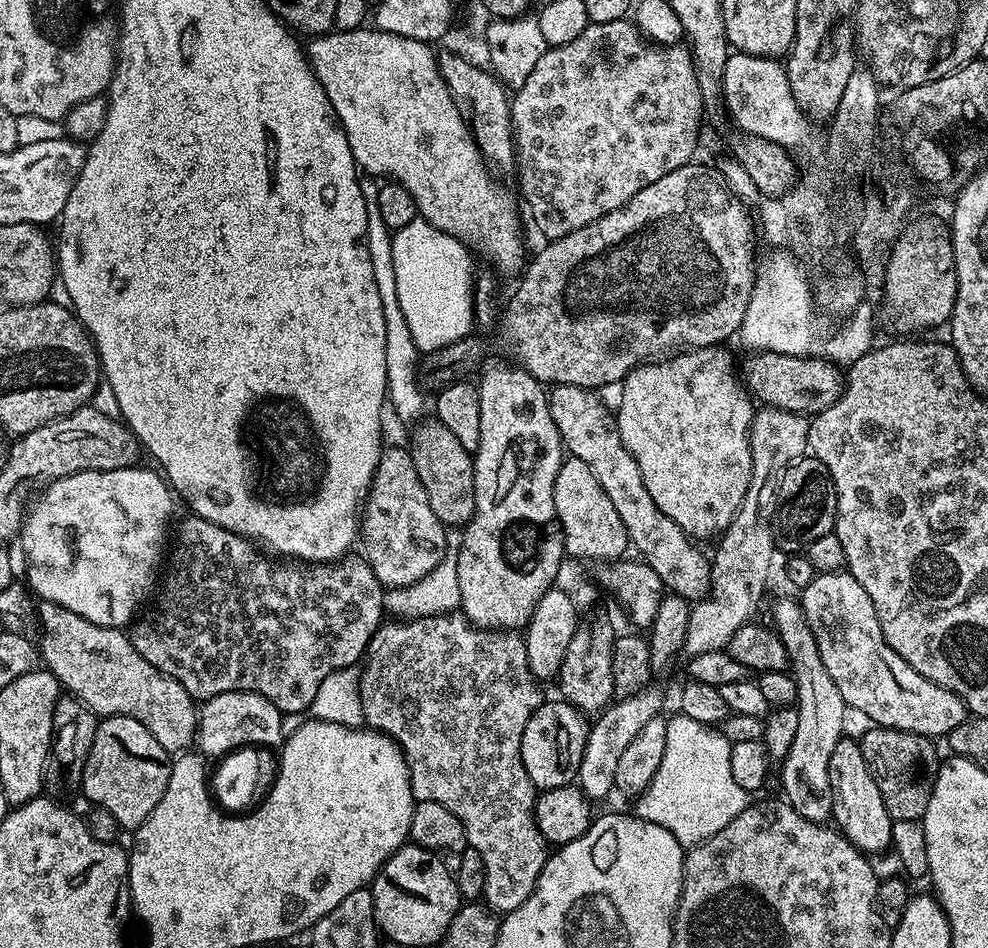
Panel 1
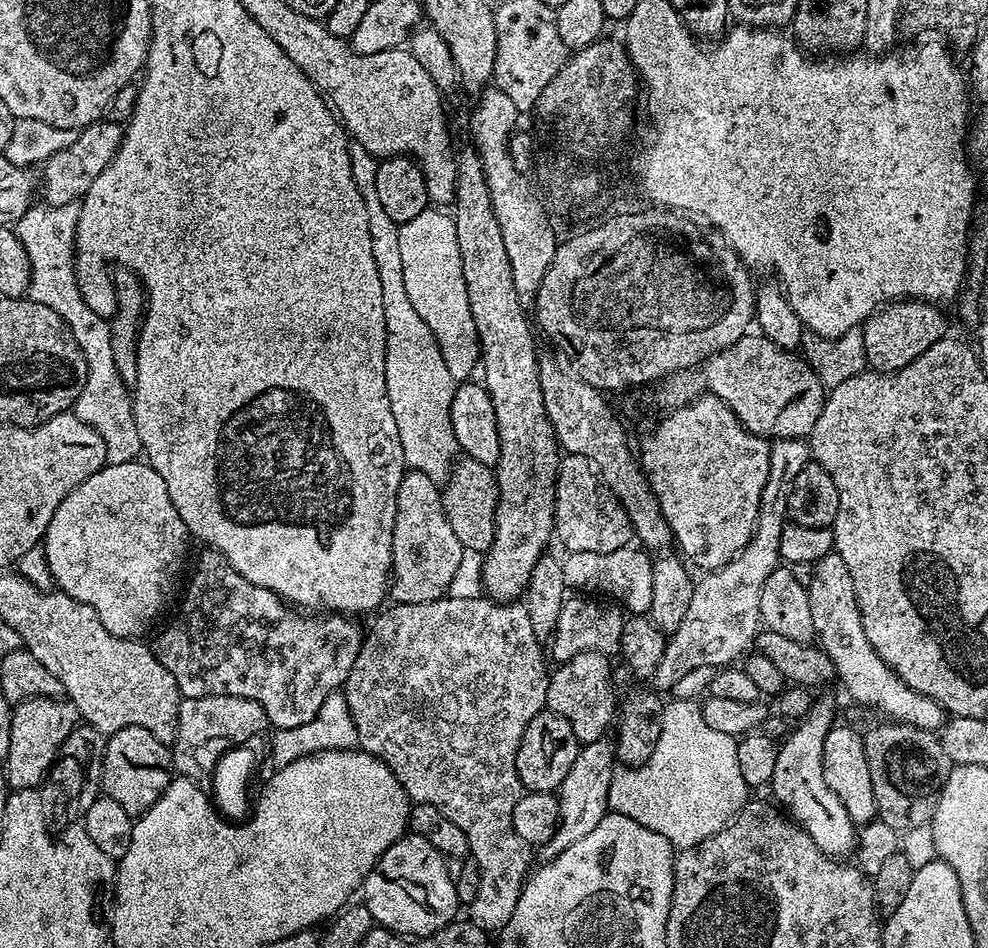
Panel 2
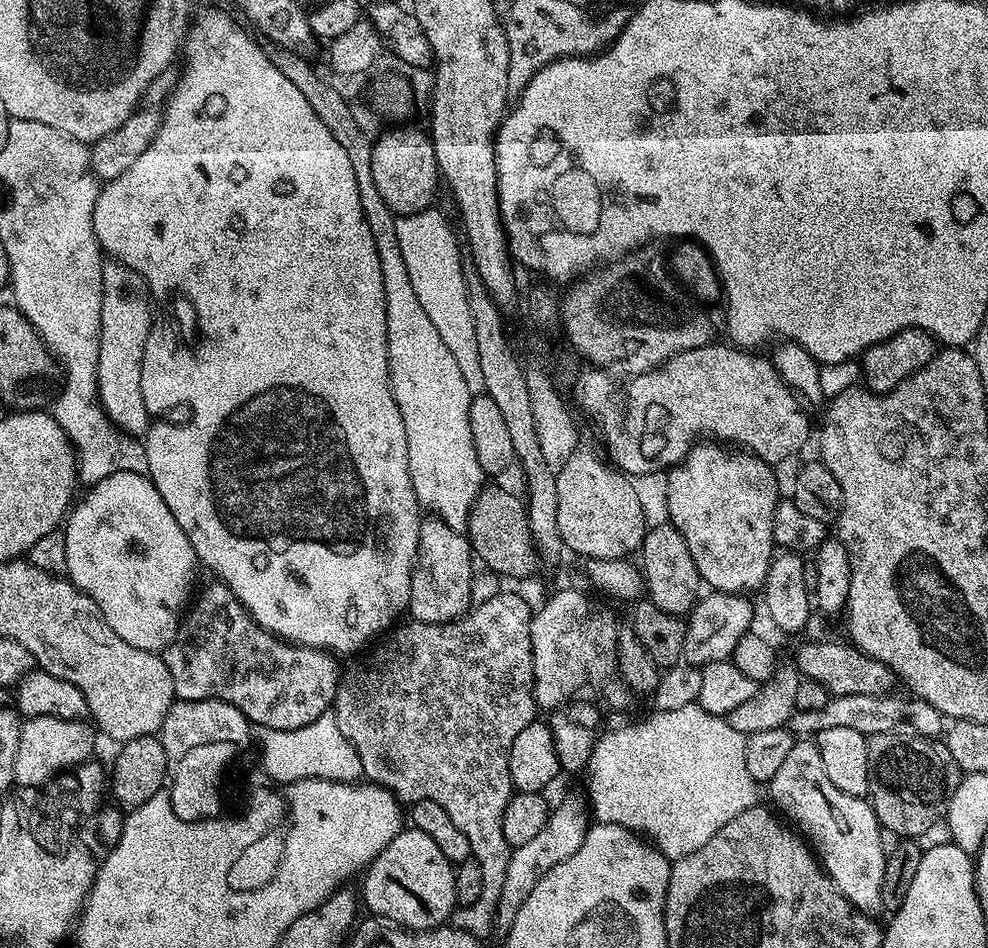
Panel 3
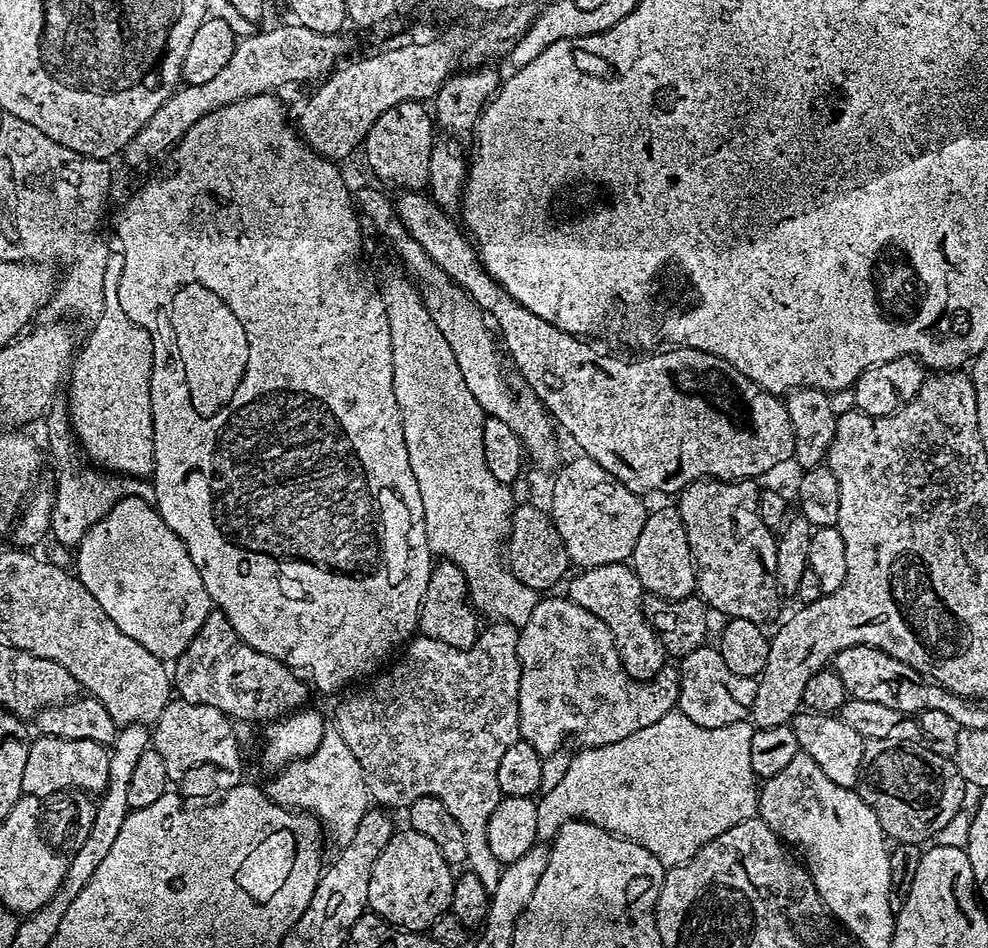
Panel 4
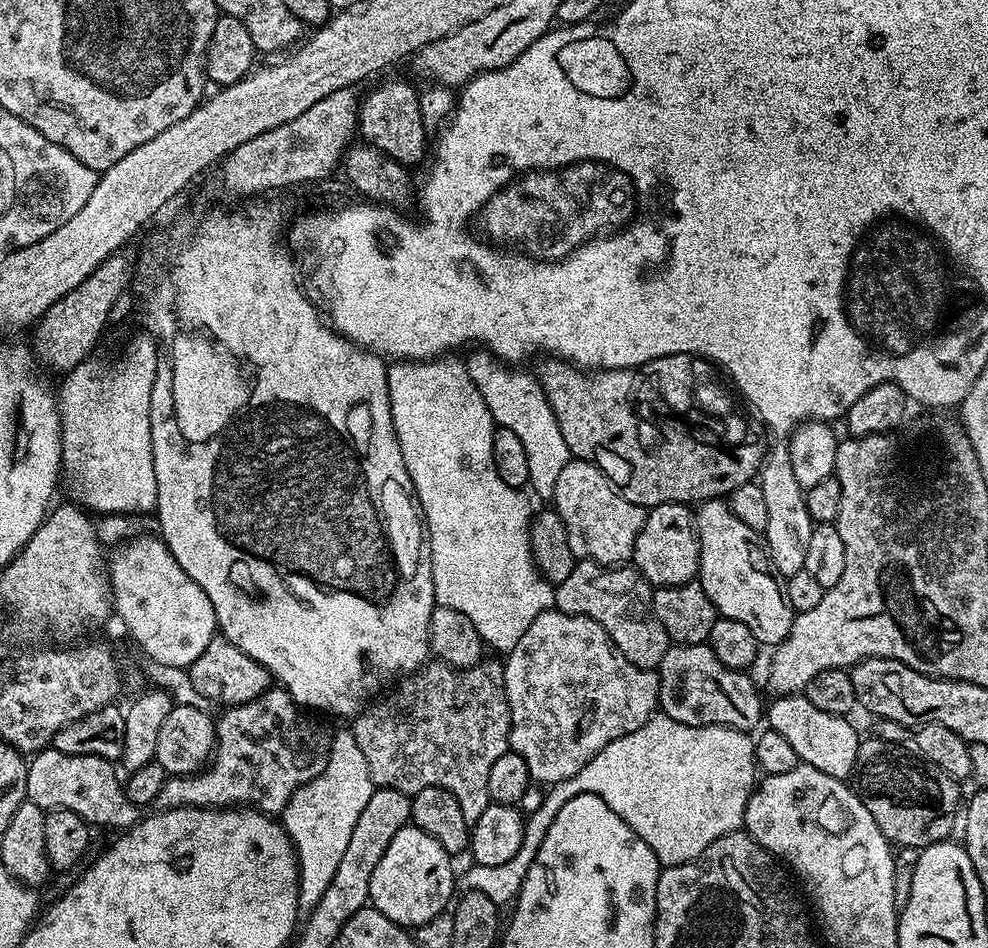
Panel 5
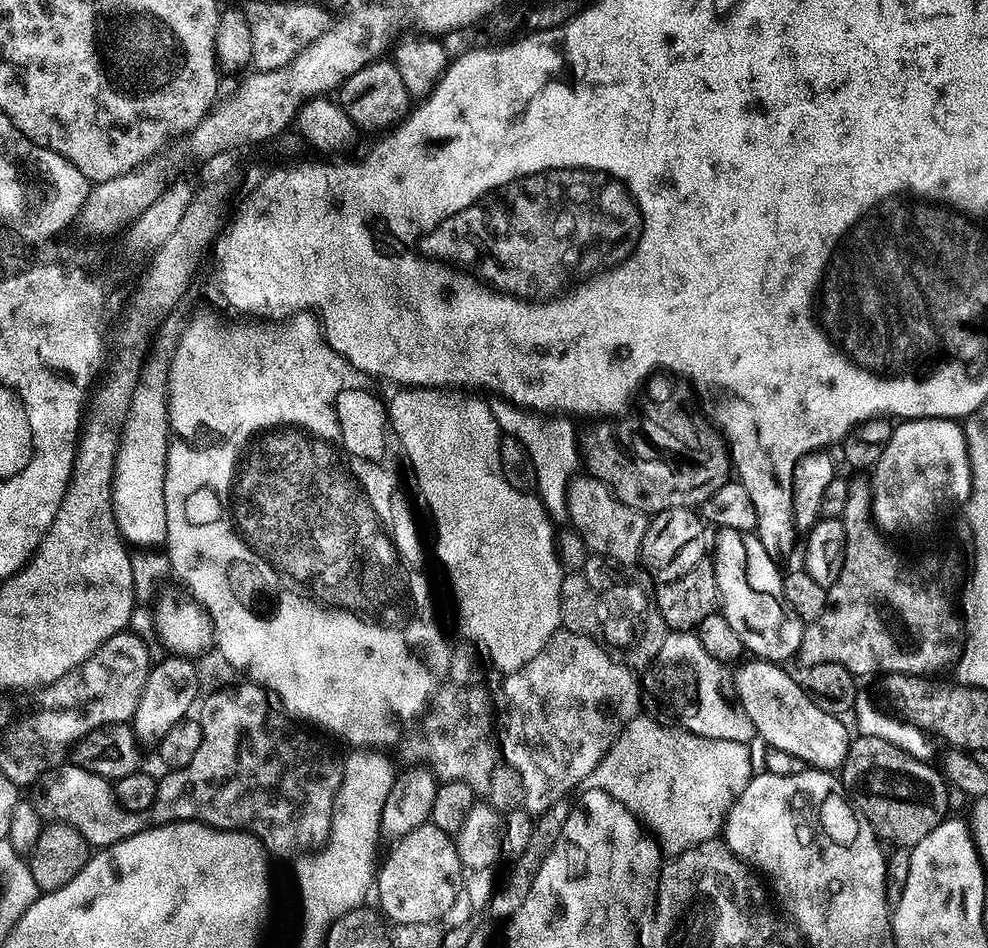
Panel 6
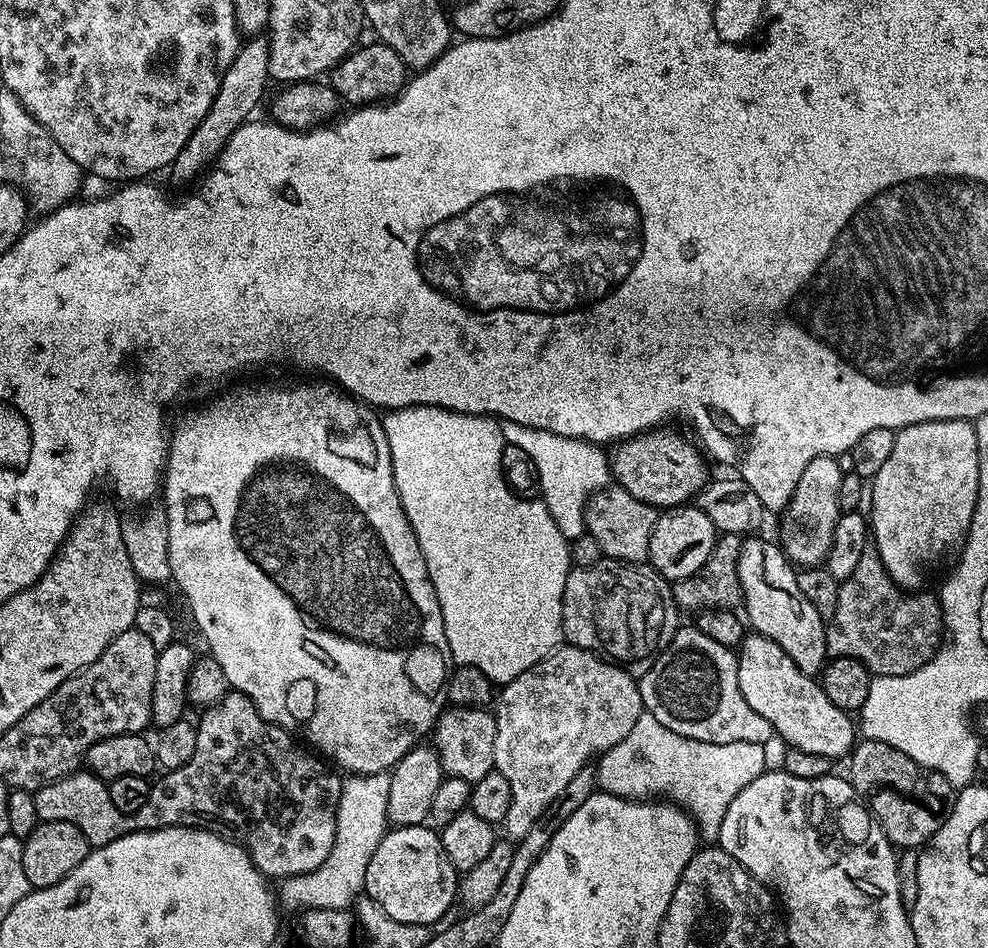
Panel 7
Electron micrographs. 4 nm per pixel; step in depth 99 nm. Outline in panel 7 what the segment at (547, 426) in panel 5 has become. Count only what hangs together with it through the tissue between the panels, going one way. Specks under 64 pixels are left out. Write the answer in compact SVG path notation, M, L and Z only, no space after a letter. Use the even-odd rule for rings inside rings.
M521 424L503 425L505 444L518 446L518 450L526 450L530 462L534 462L538 482L539 495L550 510L550 518L558 530L568 541L573 542L586 532L584 526L584 507L595 492L609 487L612 480L610 456L599 444L591 444L588 440L573 440L570 436L550 434L550 430L527 428Z

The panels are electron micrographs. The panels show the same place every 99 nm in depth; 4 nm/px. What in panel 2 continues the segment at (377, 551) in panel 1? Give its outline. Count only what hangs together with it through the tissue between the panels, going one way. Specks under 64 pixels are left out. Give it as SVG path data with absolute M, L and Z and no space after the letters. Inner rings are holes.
M405 471L404 481L396 495L396 517L392 531L392 576L390 596L398 604L434 602L448 592L448 584L458 574L458 562L462 562L464 546L450 528L441 504L441 489L437 481L421 472Z

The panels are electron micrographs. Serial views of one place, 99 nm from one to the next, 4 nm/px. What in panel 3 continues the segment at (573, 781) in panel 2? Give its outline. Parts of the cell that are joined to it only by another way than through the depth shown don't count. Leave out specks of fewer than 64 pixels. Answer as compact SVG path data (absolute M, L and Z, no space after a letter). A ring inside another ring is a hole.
M572 798L556 805L549 813L546 825L526 842L525 845L513 849L510 863L506 868L506 879L499 895L499 904L496 907L495 927L506 932L514 922L514 916L521 909L521 904L530 896L538 882L556 865L560 865L566 858L570 858L585 840L590 827L590 812L585 801Z

